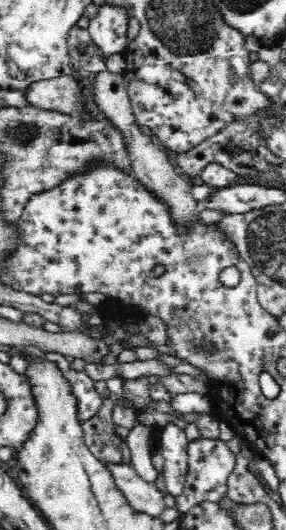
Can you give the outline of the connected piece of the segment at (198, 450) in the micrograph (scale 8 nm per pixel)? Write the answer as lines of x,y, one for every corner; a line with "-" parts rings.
221,439
194,440
189,446
190,470
187,476
186,488
177,499
177,508
184,514
196,504
210,500
219,502
227,492
227,477
236,463
234,453
228,449
226,442

